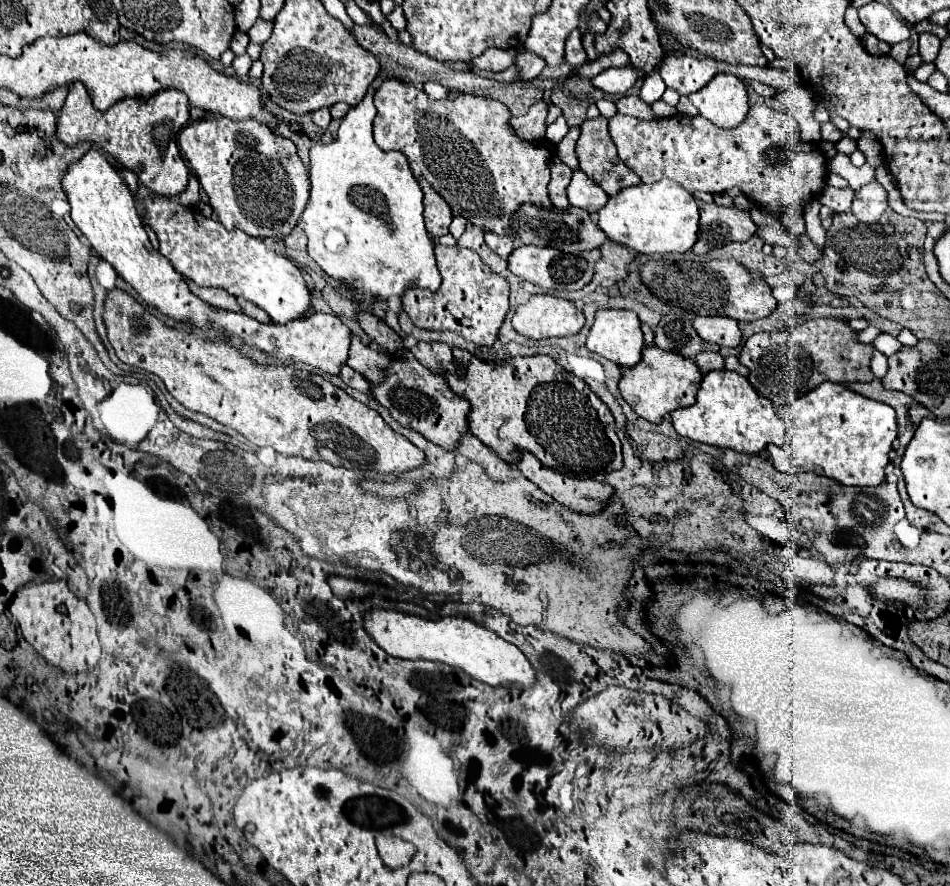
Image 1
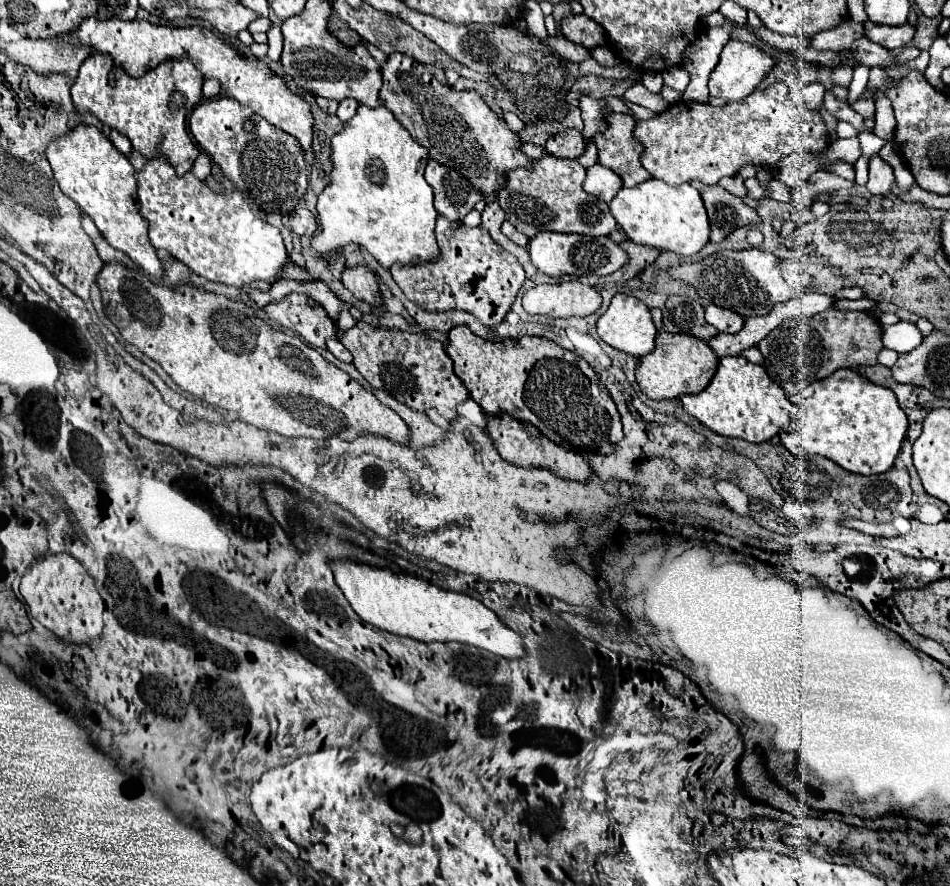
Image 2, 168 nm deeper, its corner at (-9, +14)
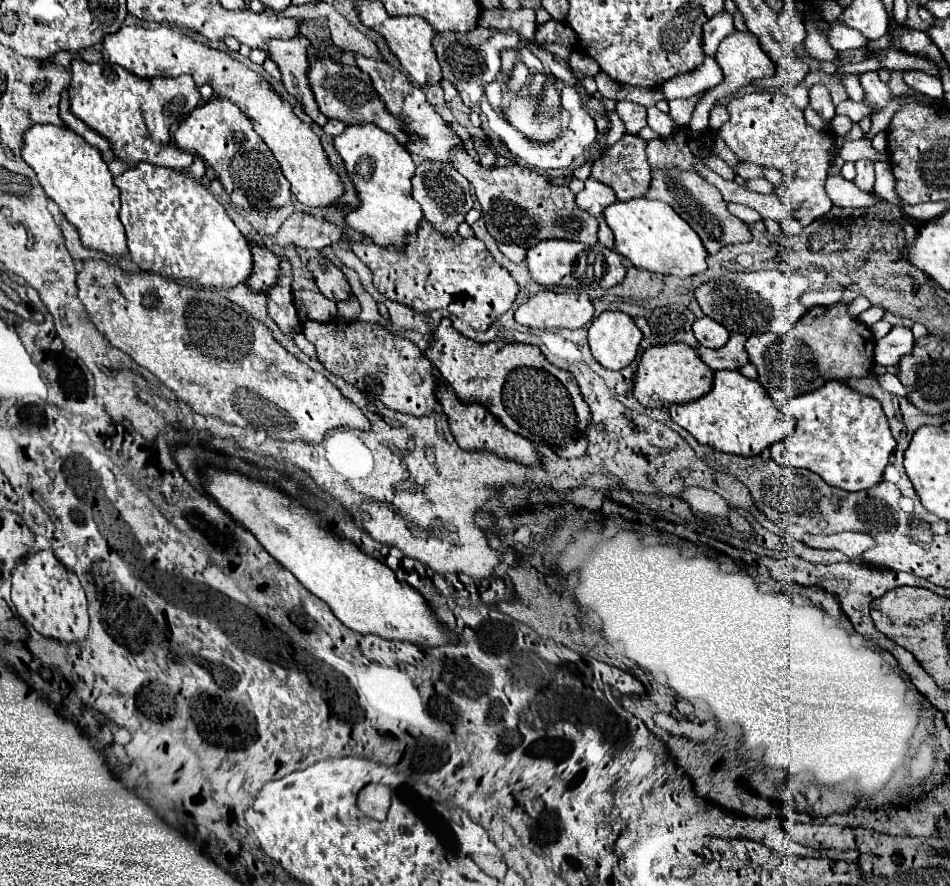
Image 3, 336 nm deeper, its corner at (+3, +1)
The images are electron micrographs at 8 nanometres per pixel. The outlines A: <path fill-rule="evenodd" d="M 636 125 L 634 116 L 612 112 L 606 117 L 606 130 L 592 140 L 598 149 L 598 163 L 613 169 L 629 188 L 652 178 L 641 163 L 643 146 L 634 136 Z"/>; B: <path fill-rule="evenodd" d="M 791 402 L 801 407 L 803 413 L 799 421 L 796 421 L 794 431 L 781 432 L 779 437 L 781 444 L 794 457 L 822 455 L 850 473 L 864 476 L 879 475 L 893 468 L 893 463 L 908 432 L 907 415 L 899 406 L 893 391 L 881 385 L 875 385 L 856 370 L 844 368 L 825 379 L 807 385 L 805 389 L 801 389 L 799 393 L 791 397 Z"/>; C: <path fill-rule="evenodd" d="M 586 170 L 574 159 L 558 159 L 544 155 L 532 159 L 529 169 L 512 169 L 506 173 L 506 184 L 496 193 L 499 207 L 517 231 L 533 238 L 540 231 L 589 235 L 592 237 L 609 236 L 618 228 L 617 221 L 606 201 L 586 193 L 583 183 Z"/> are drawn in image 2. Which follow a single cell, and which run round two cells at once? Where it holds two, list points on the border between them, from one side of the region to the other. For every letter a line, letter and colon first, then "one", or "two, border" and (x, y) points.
A: one
B: one
C: one

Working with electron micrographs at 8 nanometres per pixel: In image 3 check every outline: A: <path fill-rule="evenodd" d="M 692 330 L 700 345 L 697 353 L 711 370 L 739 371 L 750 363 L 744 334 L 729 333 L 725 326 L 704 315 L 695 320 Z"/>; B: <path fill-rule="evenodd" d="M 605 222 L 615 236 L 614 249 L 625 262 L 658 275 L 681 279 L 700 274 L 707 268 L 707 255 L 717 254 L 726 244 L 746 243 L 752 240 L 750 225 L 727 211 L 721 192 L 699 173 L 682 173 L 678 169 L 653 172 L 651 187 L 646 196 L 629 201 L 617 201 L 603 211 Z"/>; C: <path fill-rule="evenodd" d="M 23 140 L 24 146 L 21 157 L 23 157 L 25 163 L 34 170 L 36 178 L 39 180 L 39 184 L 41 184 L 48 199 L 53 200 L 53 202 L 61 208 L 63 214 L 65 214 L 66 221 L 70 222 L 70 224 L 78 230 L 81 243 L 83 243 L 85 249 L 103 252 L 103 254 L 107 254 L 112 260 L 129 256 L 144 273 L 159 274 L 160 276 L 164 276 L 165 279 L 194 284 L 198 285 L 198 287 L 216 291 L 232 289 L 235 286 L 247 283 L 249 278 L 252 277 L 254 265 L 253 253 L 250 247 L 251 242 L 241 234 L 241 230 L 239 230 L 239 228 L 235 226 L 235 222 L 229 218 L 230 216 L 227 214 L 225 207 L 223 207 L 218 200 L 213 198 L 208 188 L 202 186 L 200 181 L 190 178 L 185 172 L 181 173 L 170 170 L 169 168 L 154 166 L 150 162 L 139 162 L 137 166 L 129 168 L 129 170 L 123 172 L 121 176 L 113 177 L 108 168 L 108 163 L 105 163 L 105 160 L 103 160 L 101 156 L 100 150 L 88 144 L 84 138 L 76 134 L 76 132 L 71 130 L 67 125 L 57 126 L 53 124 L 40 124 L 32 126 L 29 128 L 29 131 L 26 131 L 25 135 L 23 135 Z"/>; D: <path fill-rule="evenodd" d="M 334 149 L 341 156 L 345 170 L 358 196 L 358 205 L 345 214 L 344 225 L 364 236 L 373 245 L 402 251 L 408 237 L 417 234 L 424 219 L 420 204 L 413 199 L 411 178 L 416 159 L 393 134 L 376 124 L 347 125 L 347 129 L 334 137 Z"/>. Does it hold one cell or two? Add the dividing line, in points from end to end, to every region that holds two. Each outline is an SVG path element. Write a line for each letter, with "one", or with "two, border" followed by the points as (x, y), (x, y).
A: two, border (730, 333), (728, 340), (721, 347), (700, 346)
B: two, border (645, 196), (650, 199), (665, 201), (670, 205), (697, 234), (708, 254)
C: two, border (114, 177), (113, 183), (119, 190), (118, 218), (124, 230), (127, 255)
D: one

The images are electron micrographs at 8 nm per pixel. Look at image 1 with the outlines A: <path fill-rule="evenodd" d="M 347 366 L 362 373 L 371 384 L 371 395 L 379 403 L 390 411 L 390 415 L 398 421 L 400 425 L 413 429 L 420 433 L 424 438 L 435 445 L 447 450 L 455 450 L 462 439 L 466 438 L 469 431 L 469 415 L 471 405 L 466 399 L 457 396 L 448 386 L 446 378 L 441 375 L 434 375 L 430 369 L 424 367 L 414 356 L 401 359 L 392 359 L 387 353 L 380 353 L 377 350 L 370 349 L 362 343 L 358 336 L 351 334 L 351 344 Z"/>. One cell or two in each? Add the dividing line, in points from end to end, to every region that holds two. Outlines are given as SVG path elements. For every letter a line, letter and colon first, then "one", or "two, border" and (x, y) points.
A: two, border (392, 359), (385, 371), (383, 381), (371, 385)

